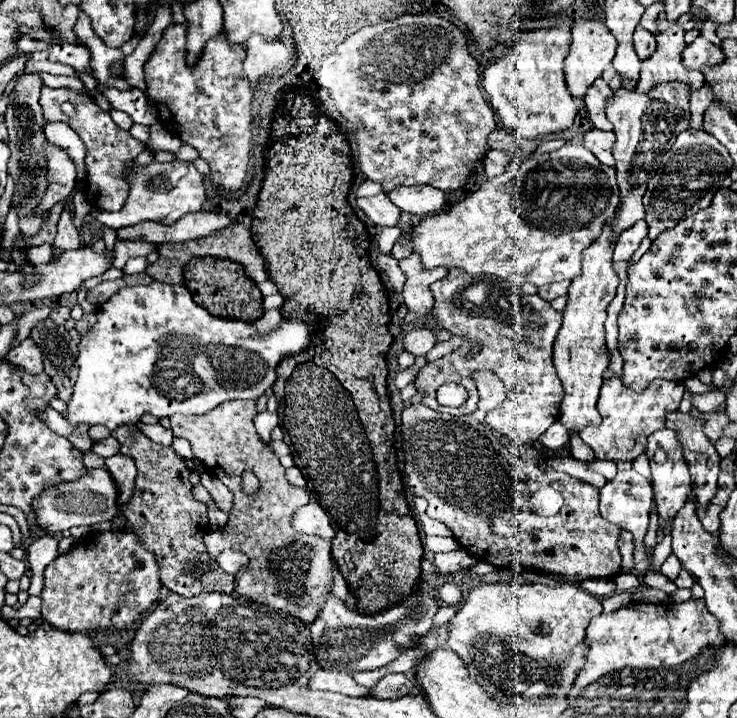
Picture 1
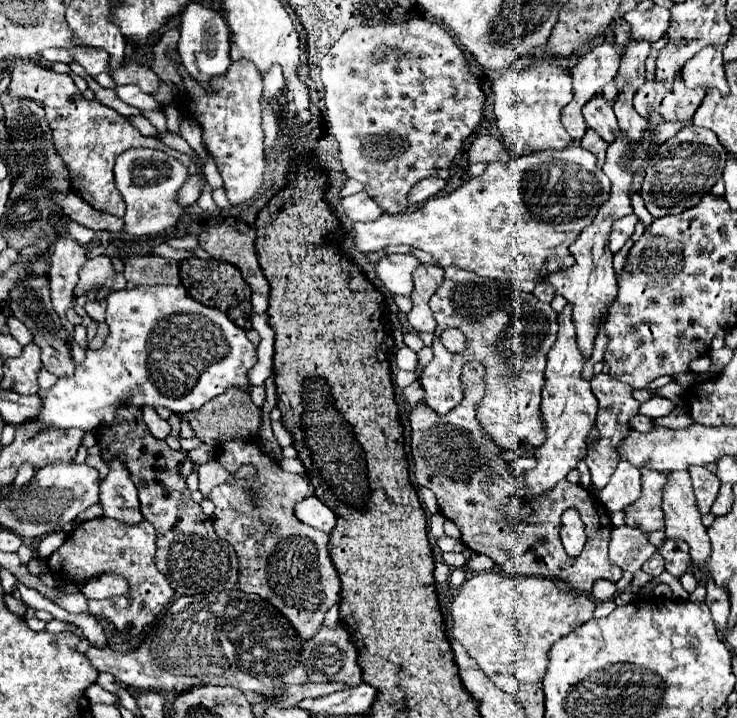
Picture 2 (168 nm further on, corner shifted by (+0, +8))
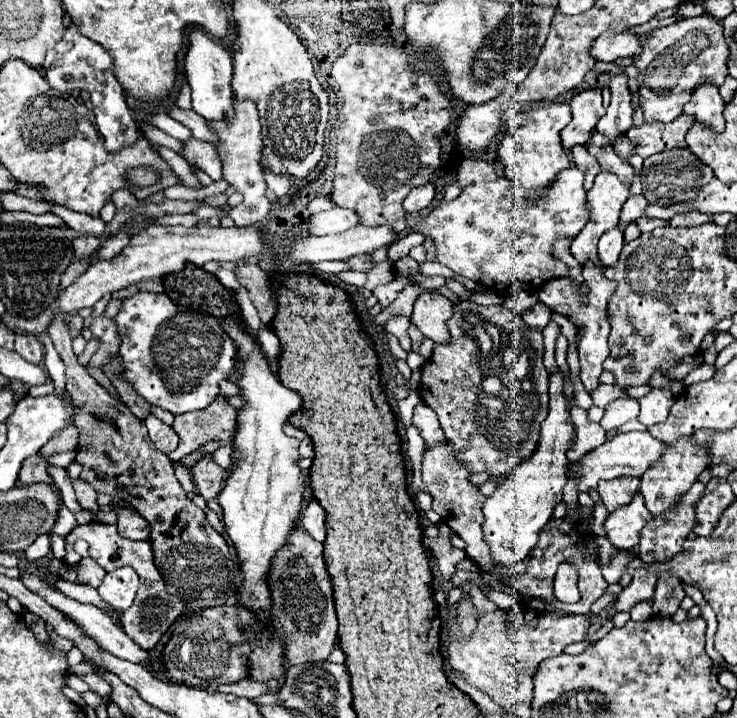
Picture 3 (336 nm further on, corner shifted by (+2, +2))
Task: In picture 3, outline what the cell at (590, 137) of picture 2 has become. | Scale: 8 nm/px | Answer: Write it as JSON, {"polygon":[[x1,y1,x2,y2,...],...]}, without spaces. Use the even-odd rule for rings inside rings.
{"polygon":[[578,145,572,149,572,163,584,173,584,189,590,191,594,177,600,173,598,161,588,153,588,149,584,145]]}

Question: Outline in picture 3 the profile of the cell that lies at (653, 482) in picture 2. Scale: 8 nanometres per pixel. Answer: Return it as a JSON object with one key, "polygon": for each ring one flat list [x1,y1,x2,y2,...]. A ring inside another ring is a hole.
{"polygon":[[636,493,634,501,622,509,610,513,604,521,606,539,618,549,632,549,638,545,640,529,652,519,652,513,646,509,644,499]]}

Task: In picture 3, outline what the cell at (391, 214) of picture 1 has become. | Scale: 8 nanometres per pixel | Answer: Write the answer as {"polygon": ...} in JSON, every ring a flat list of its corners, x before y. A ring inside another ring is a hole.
{"polygon":[[334,207,330,211,310,217,308,219,308,233,310,235,332,235,332,233,342,233,354,225,358,225,356,213,352,213,350,209]]}

